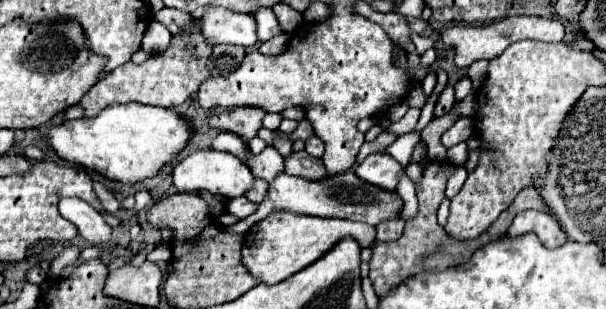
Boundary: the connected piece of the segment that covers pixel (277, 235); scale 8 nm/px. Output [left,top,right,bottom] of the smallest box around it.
[242,212,376,286]

